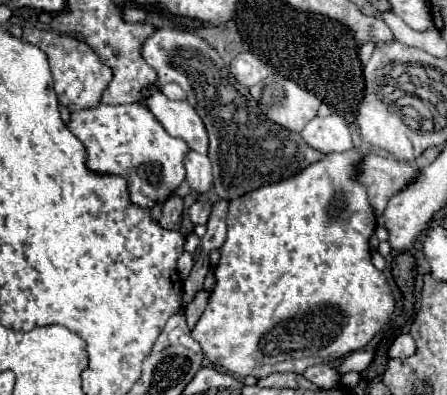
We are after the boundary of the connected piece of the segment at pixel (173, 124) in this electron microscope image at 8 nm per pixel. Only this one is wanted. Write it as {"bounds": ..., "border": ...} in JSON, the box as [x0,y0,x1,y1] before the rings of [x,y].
{"bounds":[144,88,208,152],"border":[[[158,88],[146,90],[144,104],[170,136],[182,138],[194,152],[208,152],[208,134],[202,118],[188,102],[172,102]]]}

